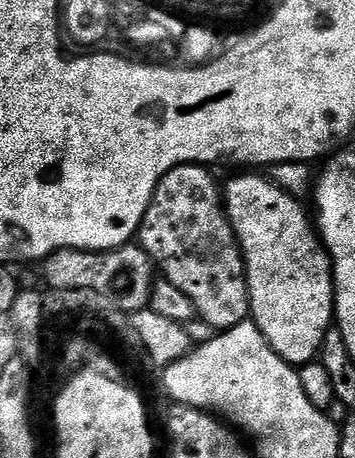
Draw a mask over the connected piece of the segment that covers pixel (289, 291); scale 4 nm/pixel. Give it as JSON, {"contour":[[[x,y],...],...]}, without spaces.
{"contour":[[[265,174],[259,176],[233,176],[229,181],[223,184],[223,203],[225,205],[225,216],[229,224],[233,227],[233,232],[237,235],[237,243],[241,245],[241,259],[245,261],[245,281],[249,287],[249,310],[252,323],[256,324],[257,329],[267,338],[271,350],[279,354],[288,364],[300,366],[302,364],[311,364],[318,359],[321,343],[327,334],[327,330],[334,323],[335,313],[333,311],[333,265],[329,263],[329,253],[325,251],[325,245],[322,244],[320,235],[315,227],[314,221],[305,213],[305,208],[300,199],[285,193],[268,179]]]}

